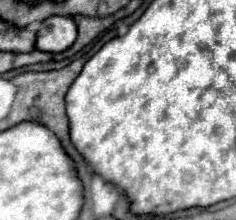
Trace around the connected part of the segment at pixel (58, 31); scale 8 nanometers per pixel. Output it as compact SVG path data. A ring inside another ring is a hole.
M49 17L41 23L41 29L37 31L35 47L39 51L49 51L49 53L61 53L67 47L73 45L77 39L77 25L71 17Z

